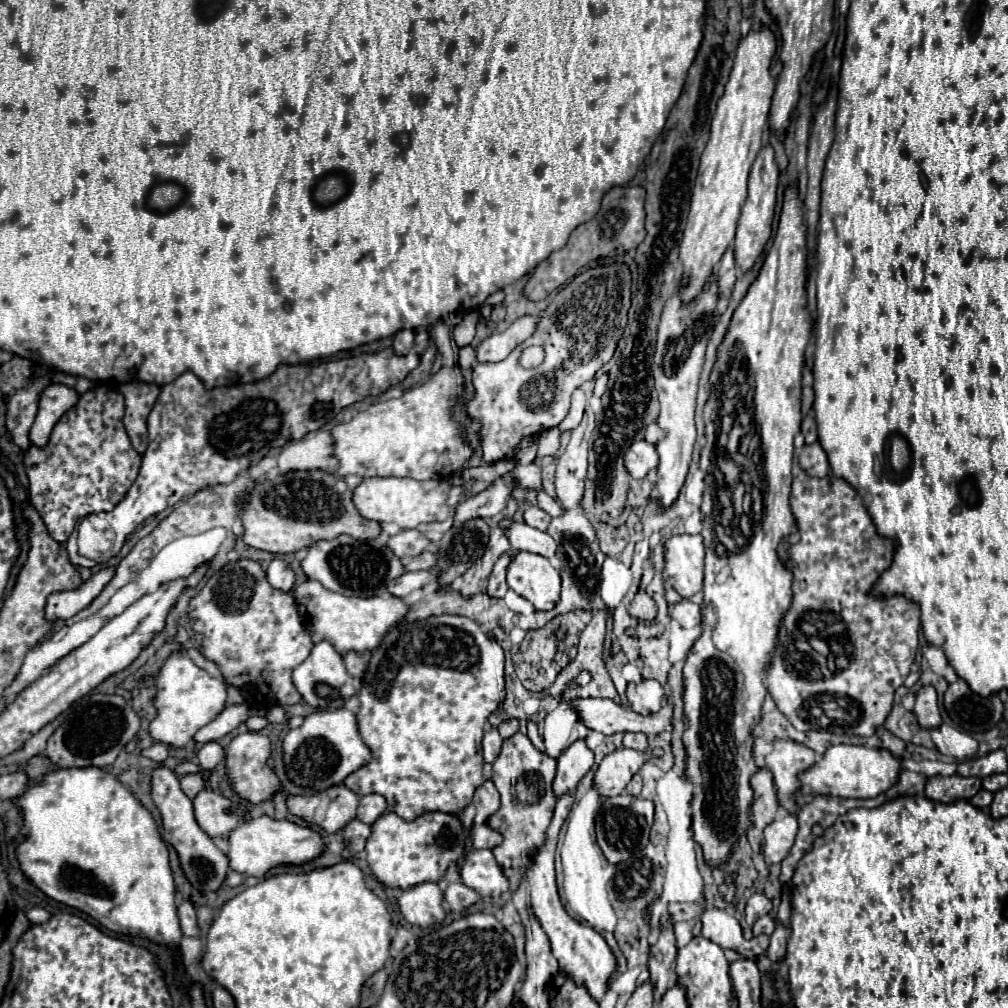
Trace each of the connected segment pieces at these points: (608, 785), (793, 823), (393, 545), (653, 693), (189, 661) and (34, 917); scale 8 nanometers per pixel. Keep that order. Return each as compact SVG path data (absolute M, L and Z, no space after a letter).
M628 748L614 750L606 754L604 760L600 762L598 770L594 772L592 784L596 786L598 794L604 798L618 796L624 792L626 784L640 770L642 764L644 764L642 752L628 750Z
M786 814L784 818L772 822L770 826L766 826L764 830L764 858L770 864L780 864L796 838L798 832L798 820L792 814Z
M404 530L404 532L396 534L396 536L392 536L388 540L388 546L398 558L404 558L404 556L422 554L430 546L430 540L418 530Z
M644 678L638 684L628 684L626 688L626 698L630 702L630 708L638 714L642 712L656 712L660 710L664 698L664 688L658 680Z
M180 648L172 652L156 672L154 706L158 716L150 724L150 734L158 742L166 742L170 746L186 746L202 726L212 722L224 710L224 704L226 682L218 666L204 658L198 648Z
M40 906L28 910L28 920L30 920L32 924L42 924L42 922L48 922L50 918L52 918L52 914L50 914L48 910L40 908Z

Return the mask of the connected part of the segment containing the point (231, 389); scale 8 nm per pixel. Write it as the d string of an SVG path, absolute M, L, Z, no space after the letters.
M428 331L417 332L414 344L408 356L396 356L392 348L386 348L378 354L362 354L350 356L342 360L322 362L322 364L300 364L300 366L278 366L278 370L264 378L262 382L242 384L242 386L228 386L228 388L212 388L206 390L204 384L192 374L184 372L174 382L162 388L152 414L148 416L148 448L142 456L142 468L134 484L130 486L126 498L110 512L102 512L104 518L114 534L118 536L120 550L128 534L136 530L146 518L160 514L162 510L174 506L186 496L196 494L208 486L216 484L230 484L242 470L260 462L272 448L280 448L290 440L298 440L312 430L322 428L330 422L342 408L366 398L386 392L390 386L400 384L416 366L418 358L428 348L430 335Z

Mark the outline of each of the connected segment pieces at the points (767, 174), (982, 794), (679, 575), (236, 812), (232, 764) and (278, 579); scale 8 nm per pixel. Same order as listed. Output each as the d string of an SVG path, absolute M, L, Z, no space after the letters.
M770 144L762 146L748 178L748 198L742 208L742 216L738 220L736 228L736 242L734 242L734 254L736 254L736 264L740 266L742 272L750 270L758 256L764 250L766 240L772 234L772 218L774 218L774 208L776 208L776 186L778 186L778 164L774 160L774 150Z
M980 790L980 792L970 800L970 804L976 806L976 808L980 808L980 810L986 810L986 808L990 806L990 802L992 802L992 794L988 794L988 790Z
M680 534L672 536L664 542L664 572L662 578L668 582L682 598L690 598L696 592L700 592L702 580L704 580L704 544L700 534Z
M202 790L194 800L194 812L200 828L210 838L226 840L228 834L246 820L244 804L212 790Z
M262 732L238 734L226 750L226 766L228 766L228 776L234 784L234 790L238 792L238 796L246 798L250 804L268 800L278 790L278 778L266 764L268 758L270 758L270 738L264 736Z
M280 558L270 562L270 566L266 570L266 578L274 588L284 590L284 592L290 592L294 588L294 582L296 582L294 570L288 566L288 562L284 562Z

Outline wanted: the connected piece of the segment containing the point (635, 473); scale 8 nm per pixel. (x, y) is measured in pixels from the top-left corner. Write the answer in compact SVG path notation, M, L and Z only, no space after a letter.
M636 440L624 454L624 466L632 478L644 478L648 470L658 466L658 452L652 444L644 440Z

